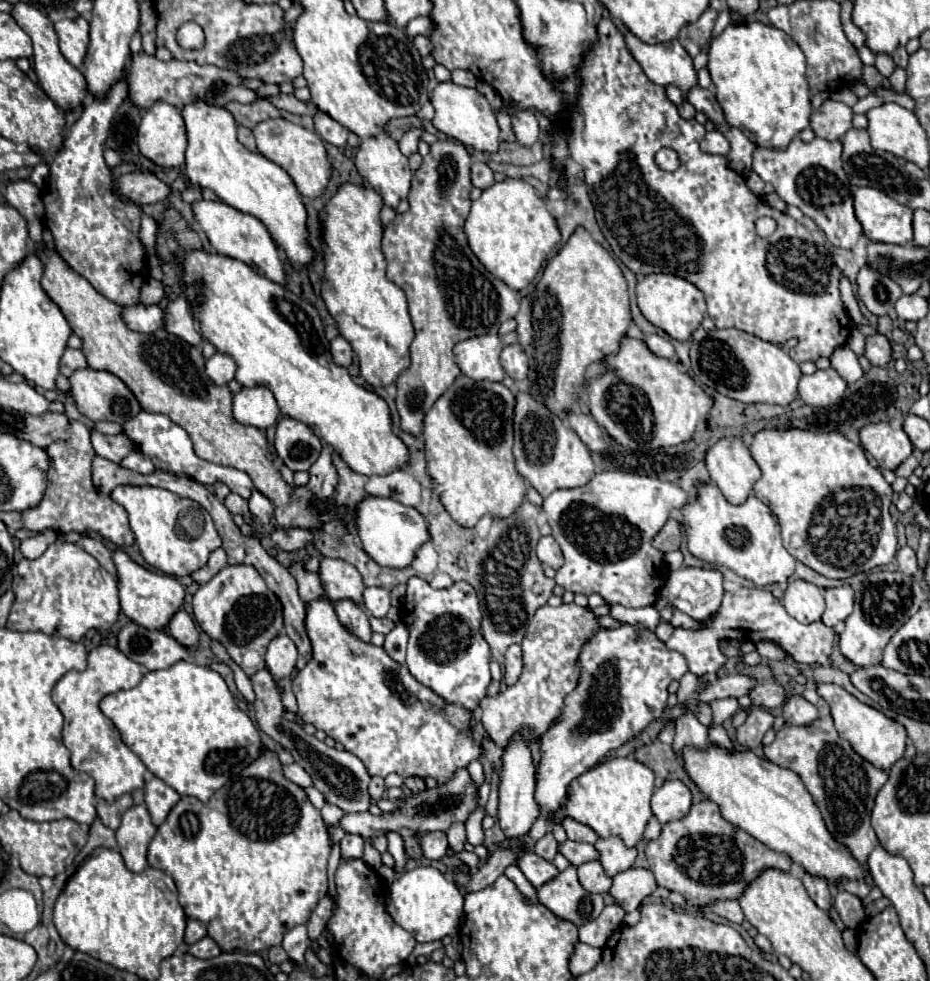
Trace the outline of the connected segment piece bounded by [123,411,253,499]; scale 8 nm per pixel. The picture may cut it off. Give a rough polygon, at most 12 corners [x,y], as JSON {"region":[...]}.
{"region":[[141,411],[123,423],[161,471],[203,485],[225,483],[249,499],[247,473],[201,461],[185,429]]}

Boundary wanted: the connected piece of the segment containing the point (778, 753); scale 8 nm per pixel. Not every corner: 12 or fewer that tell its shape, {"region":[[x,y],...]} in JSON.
{"region":[[831,717],[777,731],[769,761],[801,777],[833,837],[861,865],[889,775]]}

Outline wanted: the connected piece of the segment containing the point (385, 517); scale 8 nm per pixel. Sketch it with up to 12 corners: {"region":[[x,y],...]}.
{"region":[[365,495],[353,523],[365,553],[407,567],[429,539],[427,519]]}

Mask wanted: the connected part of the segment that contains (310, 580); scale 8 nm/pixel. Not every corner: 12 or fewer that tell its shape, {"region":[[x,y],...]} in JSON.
{"region":[[303,561],[289,571],[303,601],[325,597],[319,575],[307,571]]}

